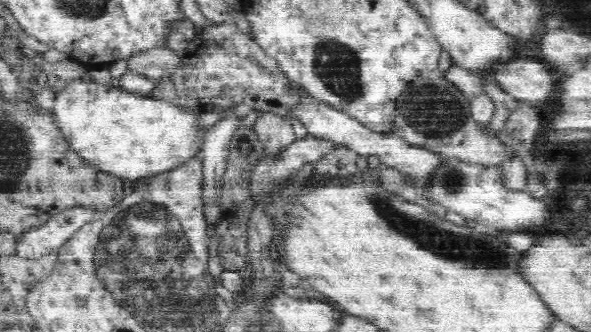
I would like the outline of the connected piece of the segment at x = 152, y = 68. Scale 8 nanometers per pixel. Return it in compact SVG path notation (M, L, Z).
M167 47L143 50L126 59L132 72L154 81L169 77L182 63L182 54Z

